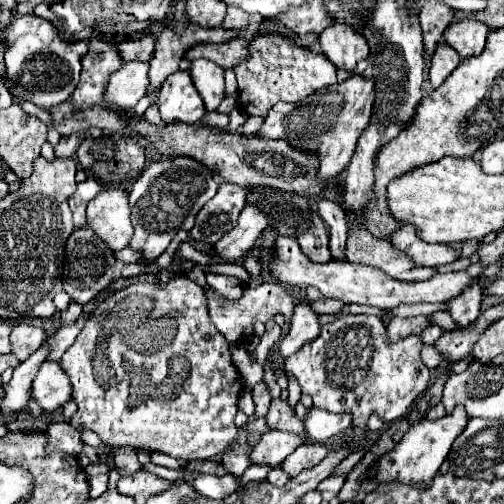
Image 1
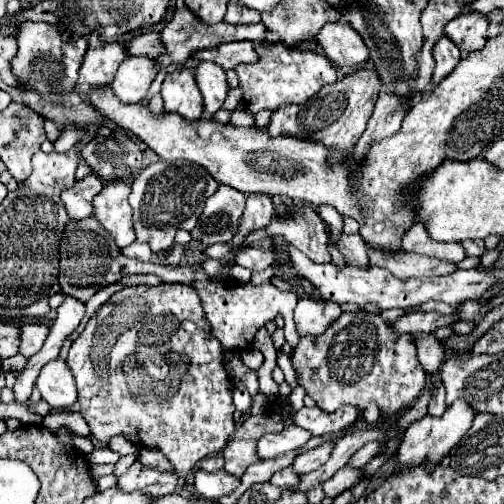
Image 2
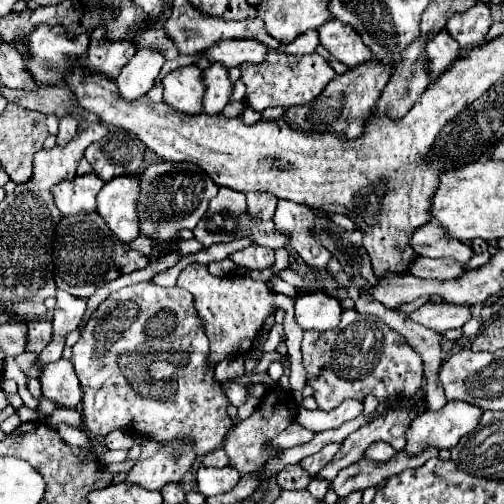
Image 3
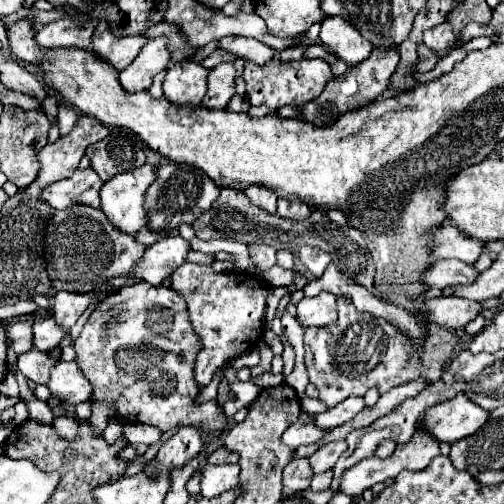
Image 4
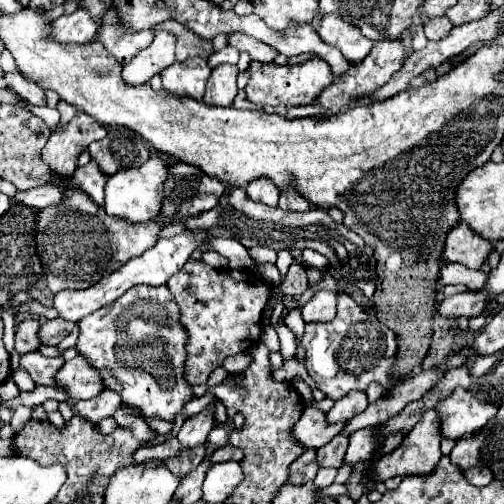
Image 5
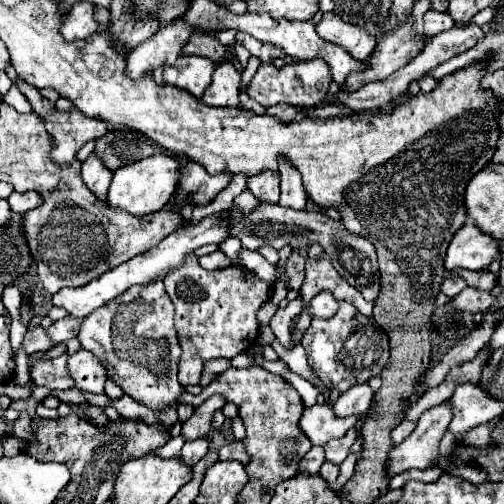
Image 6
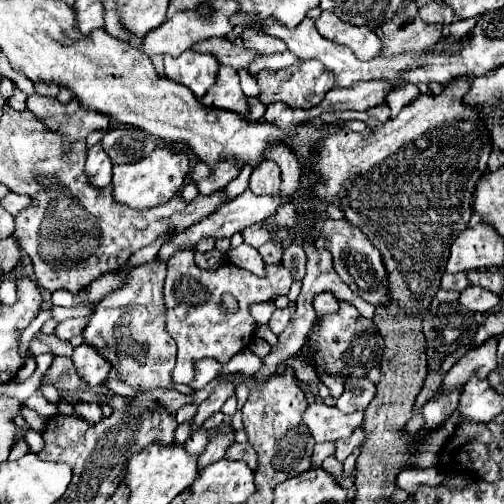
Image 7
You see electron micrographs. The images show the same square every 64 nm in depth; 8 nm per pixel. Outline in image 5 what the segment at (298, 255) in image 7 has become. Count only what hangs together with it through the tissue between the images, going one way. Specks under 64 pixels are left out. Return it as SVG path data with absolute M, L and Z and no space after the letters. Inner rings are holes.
M294 260L284 282L278 286L278 290L282 294L290 294L290 296L300 296L304 290L308 288L308 278L306 278L306 268L302 266L302 262Z

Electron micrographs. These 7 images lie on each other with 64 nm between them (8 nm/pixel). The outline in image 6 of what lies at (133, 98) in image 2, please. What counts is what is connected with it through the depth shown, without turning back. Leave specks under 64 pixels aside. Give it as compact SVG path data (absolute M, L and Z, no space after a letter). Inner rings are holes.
M180 18L162 26L152 40L144 42L140 48L136 48L136 52L132 52L132 56L128 56L124 74L136 80L152 74L162 64L174 64L180 56L180 44L188 40L192 30L194 28L188 28L188 24L184 24Z

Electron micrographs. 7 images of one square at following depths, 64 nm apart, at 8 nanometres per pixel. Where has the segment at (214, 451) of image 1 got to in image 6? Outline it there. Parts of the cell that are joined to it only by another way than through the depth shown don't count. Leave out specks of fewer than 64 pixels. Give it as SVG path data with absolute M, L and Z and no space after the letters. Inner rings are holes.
M160 280L156 284L132 286L124 296L116 296L112 304L106 304L106 308L86 316L78 340L84 350L102 362L108 380L118 384L132 400L160 412L178 404L184 394L184 386L178 382L182 348L174 326L174 304Z

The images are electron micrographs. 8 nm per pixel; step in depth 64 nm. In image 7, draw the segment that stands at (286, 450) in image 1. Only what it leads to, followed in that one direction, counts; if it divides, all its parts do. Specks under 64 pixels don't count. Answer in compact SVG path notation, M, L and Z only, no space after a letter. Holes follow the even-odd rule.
M314 402L304 412L302 420L316 442L328 442L328 440L334 442L340 438L348 438L356 428L360 428L362 416L364 416L362 412L342 414L334 406Z

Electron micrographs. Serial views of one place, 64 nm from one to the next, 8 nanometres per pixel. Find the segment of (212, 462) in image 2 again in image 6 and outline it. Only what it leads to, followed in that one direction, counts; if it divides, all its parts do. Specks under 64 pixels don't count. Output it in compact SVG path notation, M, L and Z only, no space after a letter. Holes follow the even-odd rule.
M228 442L218 450L218 460L238 460L242 464L248 462L248 456L244 452L244 446L240 442Z

